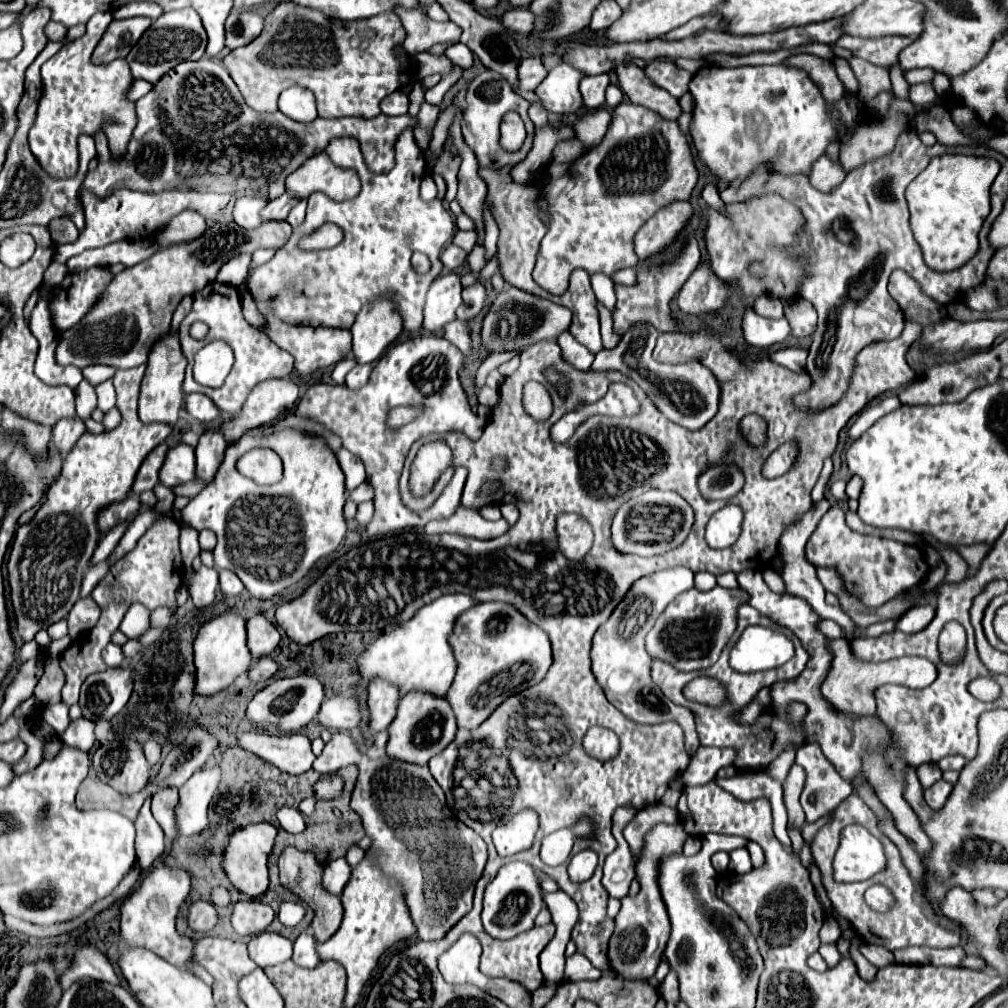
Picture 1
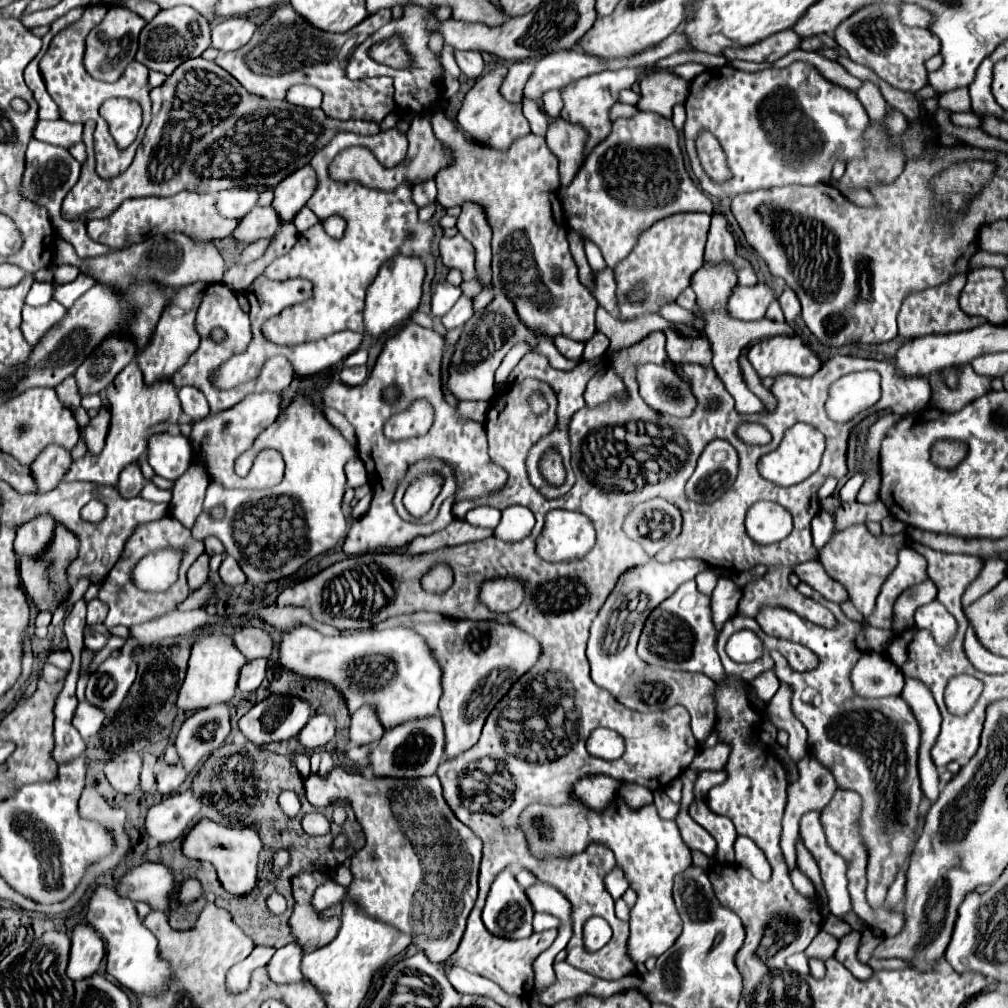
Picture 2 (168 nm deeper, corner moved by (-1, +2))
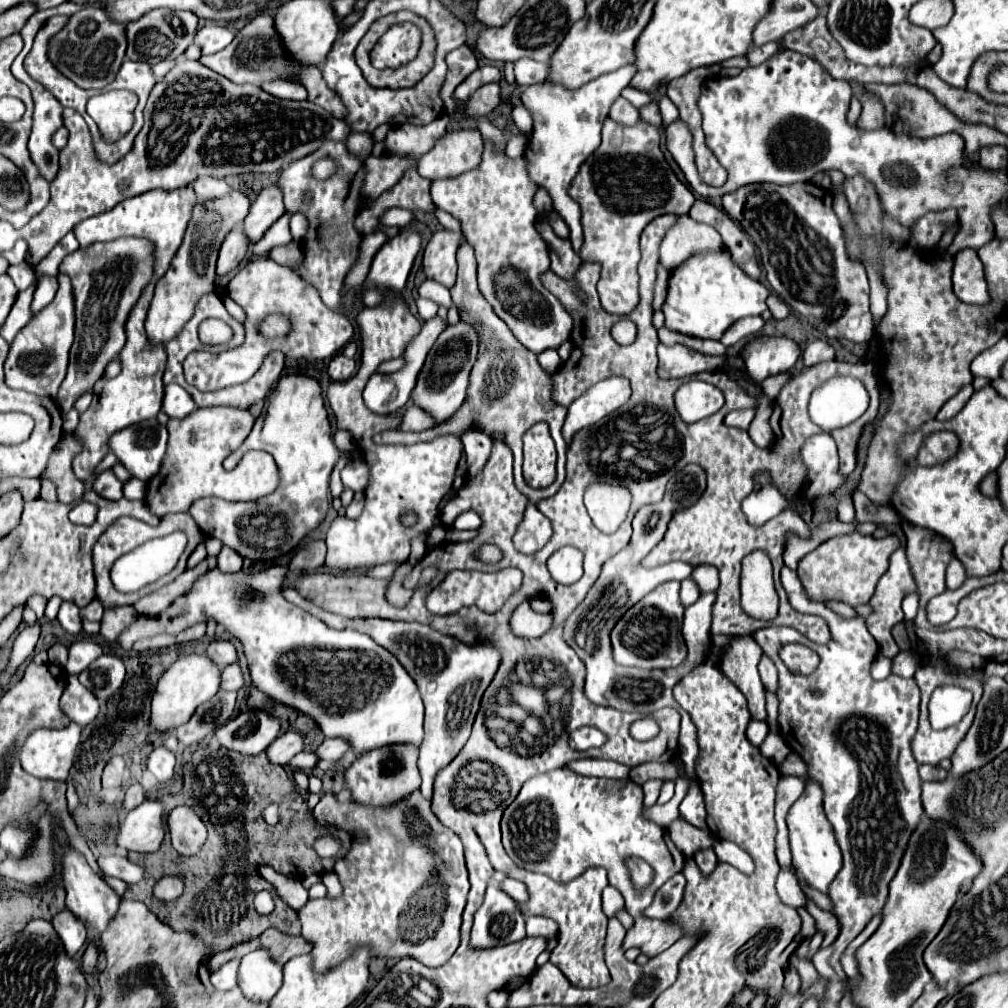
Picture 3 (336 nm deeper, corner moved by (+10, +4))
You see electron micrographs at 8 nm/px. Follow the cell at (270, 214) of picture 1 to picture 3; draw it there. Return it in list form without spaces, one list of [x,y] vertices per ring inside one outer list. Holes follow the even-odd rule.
[[[237,226],[235,230],[231,230],[231,234],[227,234],[227,238],[223,240],[223,246],[219,248],[217,274],[223,276],[223,274],[231,272],[233,268],[237,268],[239,262],[245,258],[249,246],[251,246],[251,242],[245,236],[243,226]]]

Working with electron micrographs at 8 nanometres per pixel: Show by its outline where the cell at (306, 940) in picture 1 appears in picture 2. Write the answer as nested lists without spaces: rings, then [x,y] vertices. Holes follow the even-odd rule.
[[[290,942],[274,952],[270,962],[266,964],[268,978],[274,984],[290,984],[290,982],[300,982],[300,962],[302,962],[302,948],[298,948],[296,942]]]

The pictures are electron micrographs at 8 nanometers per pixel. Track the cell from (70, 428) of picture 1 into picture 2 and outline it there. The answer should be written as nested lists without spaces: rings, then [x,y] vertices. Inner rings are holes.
[[[50,446],[42,450],[38,460],[30,466],[32,480],[38,488],[38,494],[54,490],[62,482],[70,464],[72,464],[70,452],[62,452],[62,448],[58,446]]]

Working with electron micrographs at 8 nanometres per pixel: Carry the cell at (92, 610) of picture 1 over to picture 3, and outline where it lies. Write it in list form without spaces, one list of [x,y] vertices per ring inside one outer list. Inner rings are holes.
[[[93,600],[93,602],[89,602],[83,610],[81,610],[81,614],[83,614],[83,618],[87,618],[87,620],[101,620],[103,618],[103,606],[101,606],[101,602],[99,600]]]

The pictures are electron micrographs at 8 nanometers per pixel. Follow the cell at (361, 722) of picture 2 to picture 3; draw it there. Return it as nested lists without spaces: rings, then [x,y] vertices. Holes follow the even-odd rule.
[[[325,738],[323,744],[317,748],[317,754],[323,760],[329,762],[337,762],[339,758],[343,758],[343,754],[351,748],[351,744],[345,738]]]

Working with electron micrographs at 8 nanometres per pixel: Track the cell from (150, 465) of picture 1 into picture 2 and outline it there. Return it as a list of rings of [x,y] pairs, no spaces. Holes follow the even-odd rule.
[[[134,462],[130,466],[126,466],[126,470],[122,470],[120,478],[118,478],[118,492],[122,498],[136,498],[140,494],[140,490],[144,488],[146,478],[140,472],[140,466]]]

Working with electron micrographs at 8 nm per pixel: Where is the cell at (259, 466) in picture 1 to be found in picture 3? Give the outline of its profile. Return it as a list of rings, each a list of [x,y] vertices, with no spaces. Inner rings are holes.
[[[231,406],[197,408],[183,420],[169,420],[167,456],[157,476],[147,482],[145,502],[159,518],[169,512],[187,512],[189,506],[203,496],[219,496],[223,500],[257,500],[271,494],[279,484],[278,467],[273,457],[260,450],[247,452],[231,471],[223,468],[223,460],[237,450],[255,424],[251,410]]]

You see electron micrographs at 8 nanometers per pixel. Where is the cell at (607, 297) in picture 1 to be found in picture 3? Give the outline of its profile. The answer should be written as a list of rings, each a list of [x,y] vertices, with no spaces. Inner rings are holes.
[[[627,64],[615,72],[607,72],[595,80],[589,80],[585,86],[575,90],[565,88],[555,82],[541,82],[535,86],[527,86],[521,94],[521,102],[533,112],[533,134],[529,146],[525,150],[525,158],[529,160],[529,176],[535,184],[547,188],[553,198],[553,208],[561,214],[571,230],[573,250],[579,252],[583,246],[583,230],[581,230],[581,212],[579,206],[569,198],[567,188],[575,178],[579,166],[585,162],[587,154],[591,154],[601,142],[601,126],[609,114],[611,104],[619,98],[621,90],[635,76],[637,66]]]

